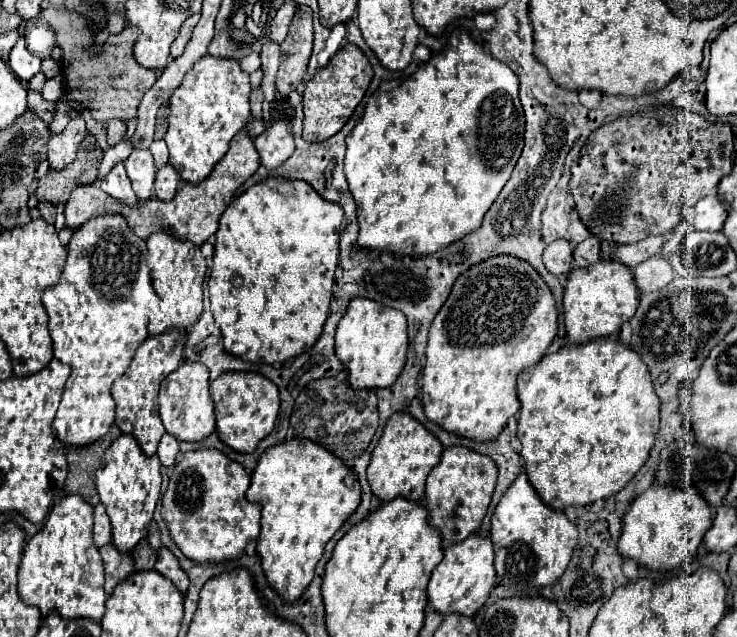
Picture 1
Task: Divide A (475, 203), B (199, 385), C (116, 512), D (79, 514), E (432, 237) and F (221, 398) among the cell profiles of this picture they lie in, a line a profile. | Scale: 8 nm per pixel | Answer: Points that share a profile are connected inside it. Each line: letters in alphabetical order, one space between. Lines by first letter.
A E
B
C
D
F

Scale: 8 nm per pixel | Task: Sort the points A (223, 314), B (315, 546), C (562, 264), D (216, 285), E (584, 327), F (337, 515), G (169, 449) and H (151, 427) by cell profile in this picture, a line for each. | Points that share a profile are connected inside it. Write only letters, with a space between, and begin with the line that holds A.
A D
B F
C
E
G
H

